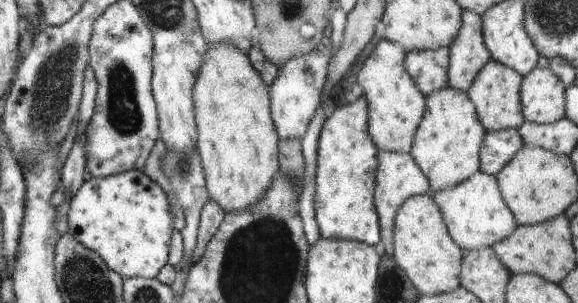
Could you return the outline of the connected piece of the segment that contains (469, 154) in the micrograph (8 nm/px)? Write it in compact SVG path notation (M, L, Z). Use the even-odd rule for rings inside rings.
M449 85L432 95L425 95L425 107L409 154L428 178L429 193L433 194L444 191L444 188L456 187L480 171L479 151L487 131L482 127L468 94L460 93Z

